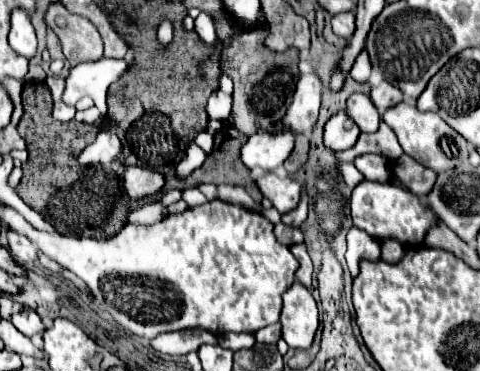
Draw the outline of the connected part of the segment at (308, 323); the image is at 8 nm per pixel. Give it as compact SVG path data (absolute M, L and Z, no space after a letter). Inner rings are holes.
M293 283L283 293L283 311L281 311L283 339L291 349L309 349L319 327L317 301L307 287Z

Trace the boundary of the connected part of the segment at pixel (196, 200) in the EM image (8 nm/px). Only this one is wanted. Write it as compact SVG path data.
M193 187L193 189L183 189L181 193L183 193L183 201L185 201L189 207L197 207L197 205L207 203L207 197L205 197L197 187Z

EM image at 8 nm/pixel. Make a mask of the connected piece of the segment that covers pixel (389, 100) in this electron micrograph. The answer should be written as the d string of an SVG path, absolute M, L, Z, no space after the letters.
M381 81L371 89L371 101L377 105L379 113L387 111L389 107L395 107L397 103L403 101L403 93L399 87L393 87L389 81Z

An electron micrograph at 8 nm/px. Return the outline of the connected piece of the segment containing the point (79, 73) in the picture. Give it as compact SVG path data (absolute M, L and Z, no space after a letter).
M99 59L93 63L79 63L77 67L69 69L67 85L63 93L63 101L71 107L85 97L91 95L97 109L105 115L107 111L107 91L109 87L121 79L121 75L131 67L131 61L127 59Z

